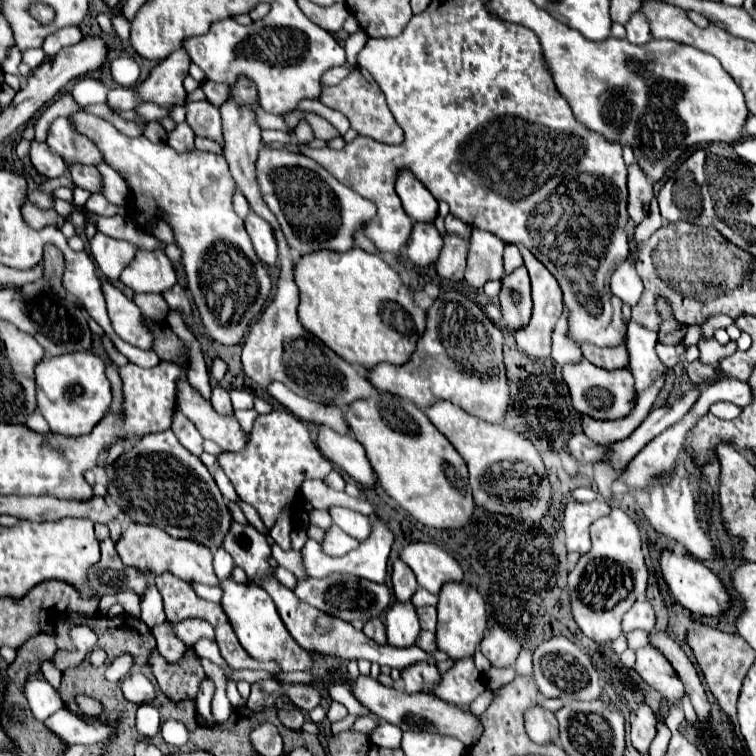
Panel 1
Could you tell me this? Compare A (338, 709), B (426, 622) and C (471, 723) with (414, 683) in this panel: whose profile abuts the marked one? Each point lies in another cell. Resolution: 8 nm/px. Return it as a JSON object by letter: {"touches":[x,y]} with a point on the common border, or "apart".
{"A":"apart","B":"apart","C":{"touches":[415,692]}}

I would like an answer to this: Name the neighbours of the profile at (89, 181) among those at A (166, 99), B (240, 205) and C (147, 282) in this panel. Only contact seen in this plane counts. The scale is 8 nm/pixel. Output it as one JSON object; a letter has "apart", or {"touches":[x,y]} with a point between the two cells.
{"A":"apart","B":"apart","C":"apart"}

